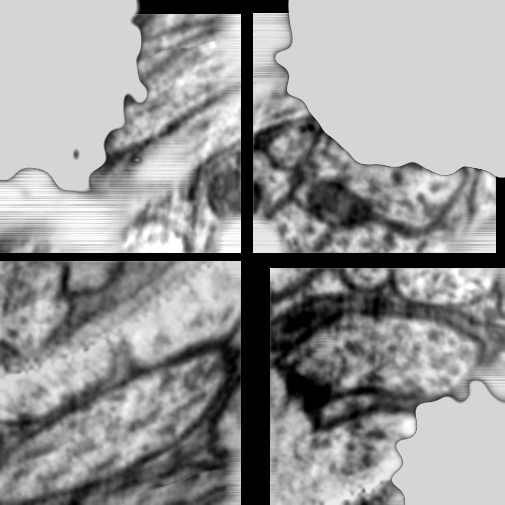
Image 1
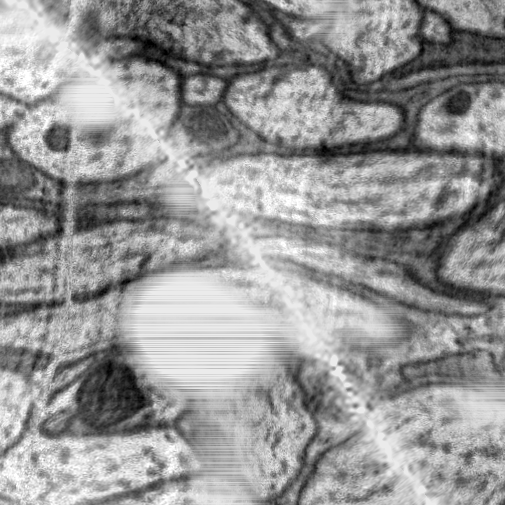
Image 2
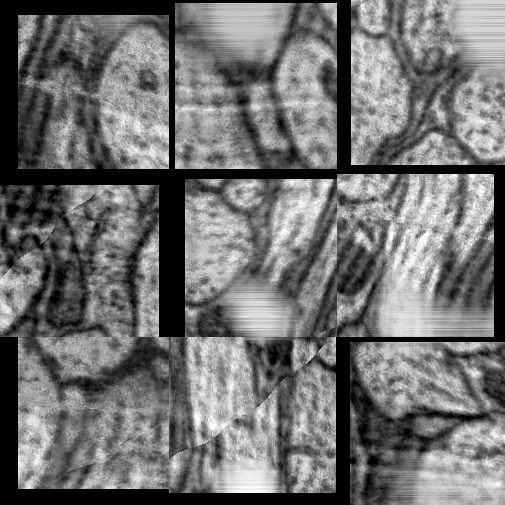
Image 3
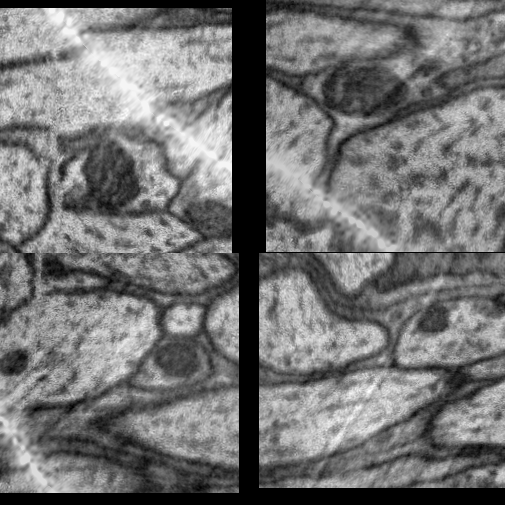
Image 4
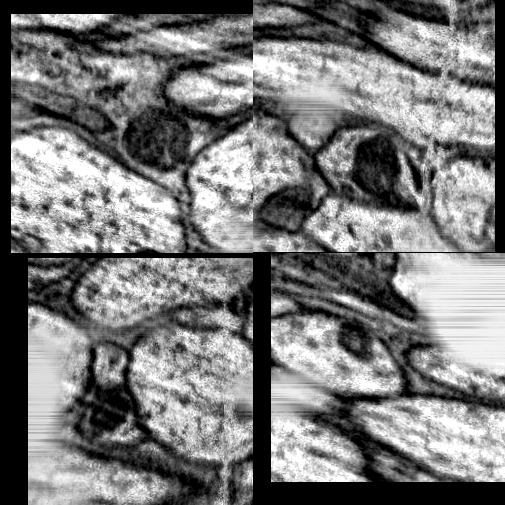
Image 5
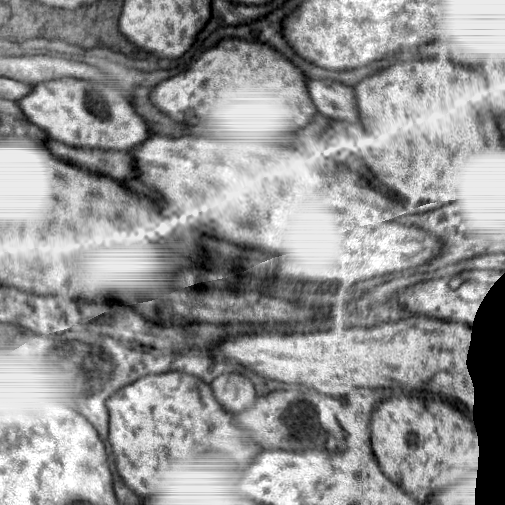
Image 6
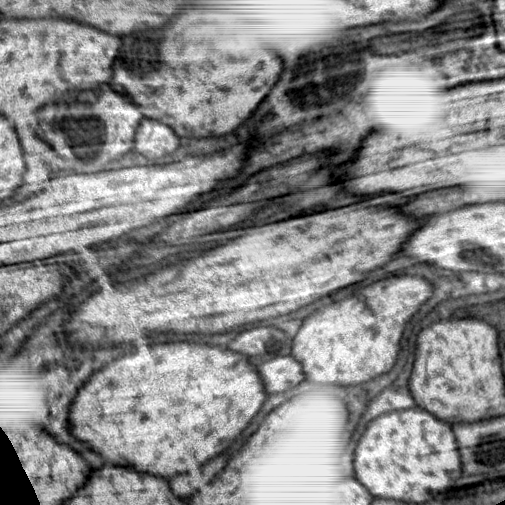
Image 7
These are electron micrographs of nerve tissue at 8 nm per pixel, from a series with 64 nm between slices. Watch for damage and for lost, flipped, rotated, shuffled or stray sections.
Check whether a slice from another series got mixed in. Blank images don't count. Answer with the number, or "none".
none

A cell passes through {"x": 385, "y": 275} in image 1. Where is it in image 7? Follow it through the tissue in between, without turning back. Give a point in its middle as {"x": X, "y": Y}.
{"x": 348, "y": 500}

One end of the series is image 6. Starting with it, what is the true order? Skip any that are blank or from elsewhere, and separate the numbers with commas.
6, 7, 3, 5, 4, 2, 1

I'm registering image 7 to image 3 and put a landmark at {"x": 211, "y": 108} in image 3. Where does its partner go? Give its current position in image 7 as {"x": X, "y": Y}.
{"x": 454, "y": 162}

